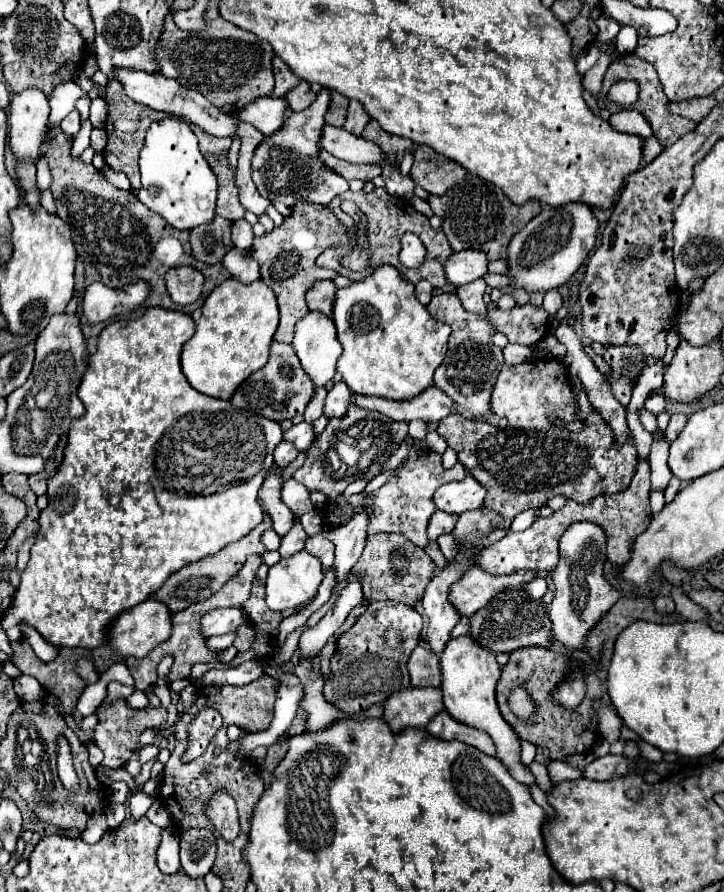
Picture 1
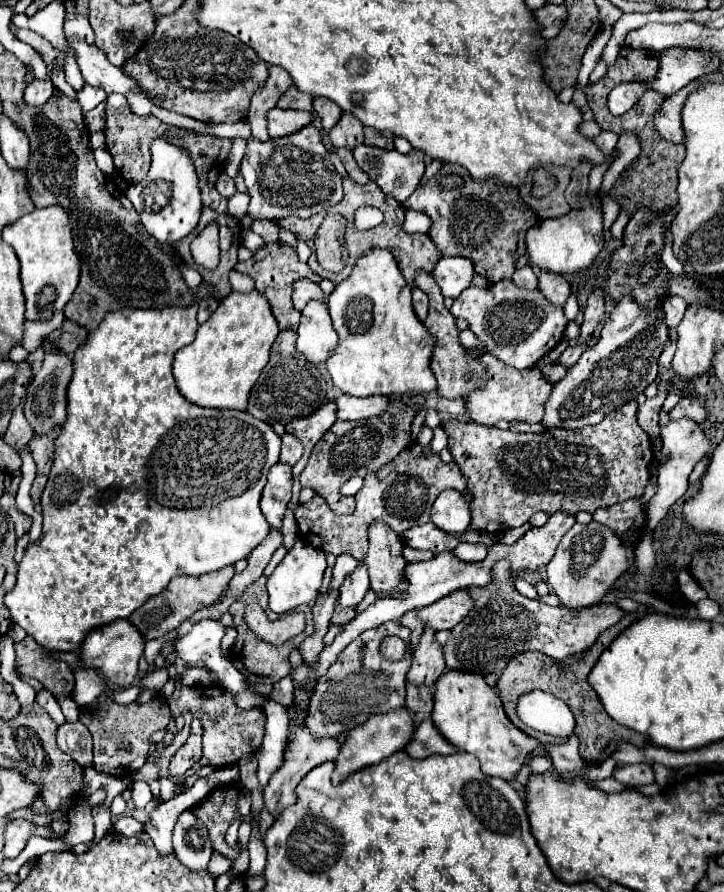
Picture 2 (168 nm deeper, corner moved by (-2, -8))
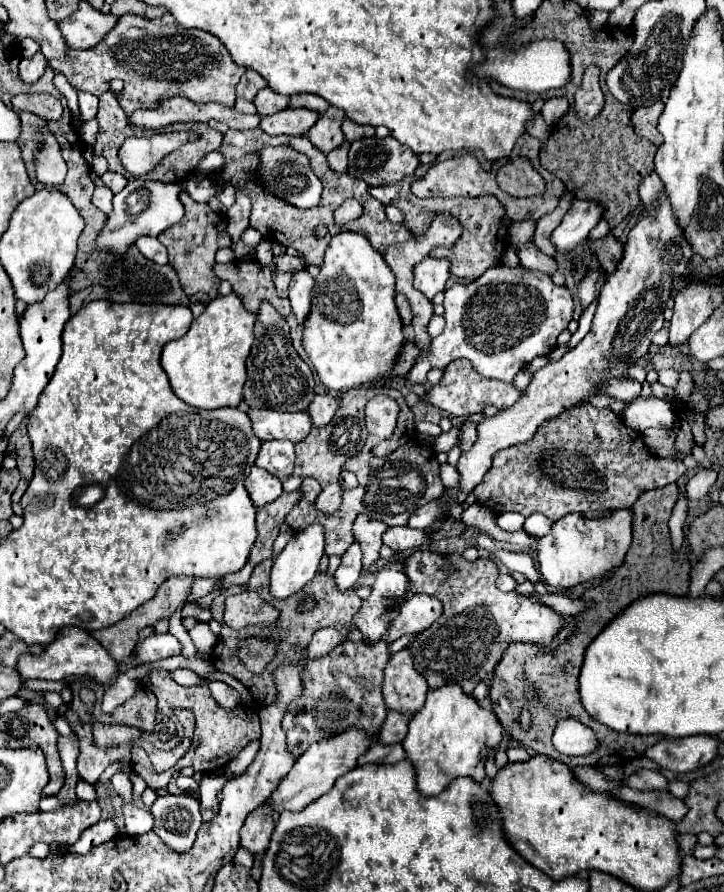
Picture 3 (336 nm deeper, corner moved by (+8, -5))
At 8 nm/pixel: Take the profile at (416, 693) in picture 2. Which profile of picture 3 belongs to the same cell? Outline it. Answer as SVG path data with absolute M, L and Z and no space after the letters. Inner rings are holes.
M390 712L382 724L382 730L378 734L378 742L382 744L390 744L390 742L402 742L406 732L408 732L408 716L406 714L398 714L398 712Z

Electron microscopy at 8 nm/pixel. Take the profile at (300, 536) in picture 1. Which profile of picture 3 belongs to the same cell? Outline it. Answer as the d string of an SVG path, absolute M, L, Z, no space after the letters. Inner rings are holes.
M250 408L248 410L254 436L262 442L272 438L282 438L290 442L300 442L310 432L310 416L306 412L276 412L266 408Z

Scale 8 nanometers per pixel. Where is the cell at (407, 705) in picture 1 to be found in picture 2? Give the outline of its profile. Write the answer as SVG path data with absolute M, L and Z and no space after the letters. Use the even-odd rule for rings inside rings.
M400 707L400 709L394 709L392 713L372 715L372 717L368 717L366 723L362 723L356 729L348 731L346 741L344 741L338 757L334 759L336 761L336 771L332 775L332 783L340 783L350 773L354 773L362 767L368 767L372 763L380 763L382 759L390 757L392 753L404 749L408 745L408 741L412 741L414 731L416 731L414 717L416 715L412 715L412 711L408 707Z

